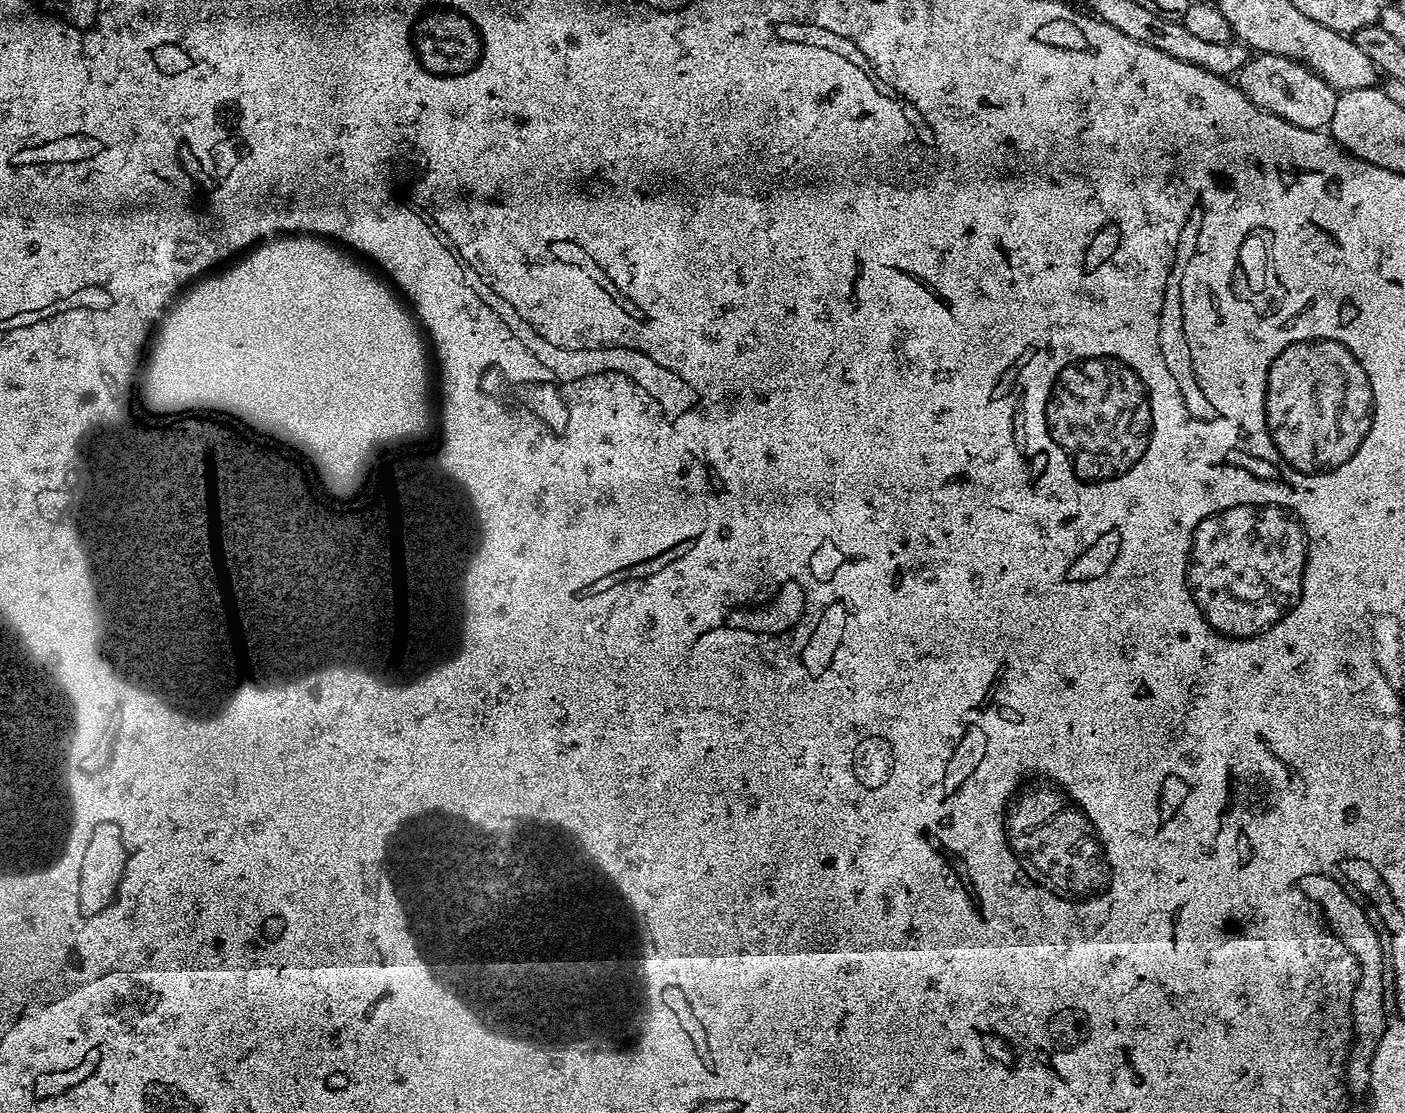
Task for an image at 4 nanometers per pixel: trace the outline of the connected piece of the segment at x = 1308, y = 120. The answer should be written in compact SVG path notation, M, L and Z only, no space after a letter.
M1259 53L1251 57L1237 73L1236 85L1261 112L1270 112L1302 129L1323 131L1333 120L1338 94L1299 61Z

